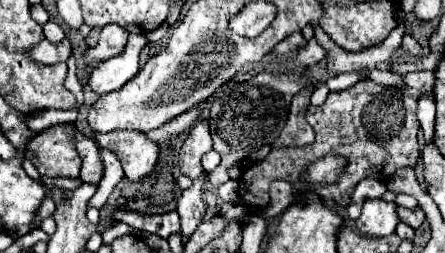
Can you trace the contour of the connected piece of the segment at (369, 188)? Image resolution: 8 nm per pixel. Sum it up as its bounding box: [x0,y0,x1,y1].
[346,179,386,221]

